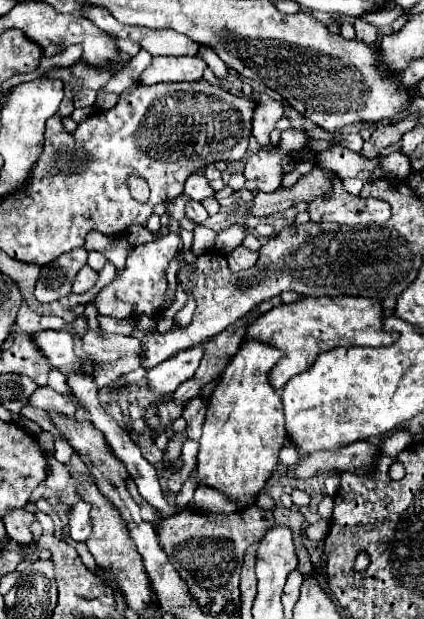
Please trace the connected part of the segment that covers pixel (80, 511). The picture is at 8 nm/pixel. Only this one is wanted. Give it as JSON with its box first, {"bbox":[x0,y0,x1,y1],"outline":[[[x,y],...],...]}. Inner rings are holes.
{"bbox":[67,500,93,542],"outline":[[[81,500],[73,506],[71,514],[67,514],[71,538],[77,542],[85,542],[92,533],[93,525],[89,514],[90,510],[91,505]]]}

